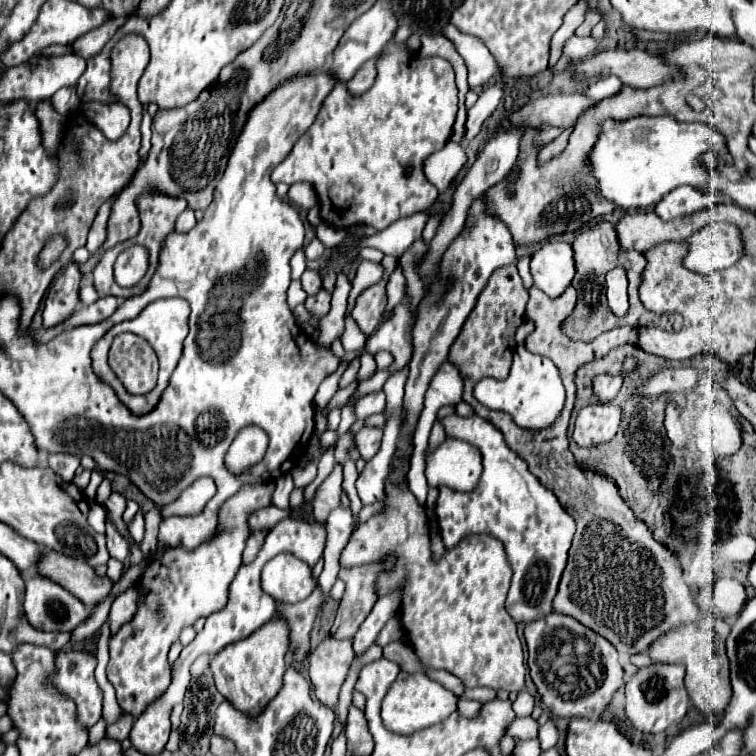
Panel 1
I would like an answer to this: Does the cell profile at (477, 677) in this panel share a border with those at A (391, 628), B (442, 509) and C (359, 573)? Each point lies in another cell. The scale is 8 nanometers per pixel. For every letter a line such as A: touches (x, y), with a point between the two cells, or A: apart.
A: touches (402, 623)
B: touches (506, 560)
C: touches (380, 573)

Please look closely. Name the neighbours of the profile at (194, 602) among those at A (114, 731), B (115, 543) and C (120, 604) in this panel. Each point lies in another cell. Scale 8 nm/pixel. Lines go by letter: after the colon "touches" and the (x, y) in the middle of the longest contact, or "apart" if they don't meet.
A: touches (129, 713)
B: apart
C: touches (135, 612)

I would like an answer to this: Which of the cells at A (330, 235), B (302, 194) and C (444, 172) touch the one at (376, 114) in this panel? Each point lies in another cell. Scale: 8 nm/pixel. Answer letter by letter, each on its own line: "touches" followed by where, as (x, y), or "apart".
A: touches (334, 225)
B: touches (310, 186)
C: touches (424, 162)

